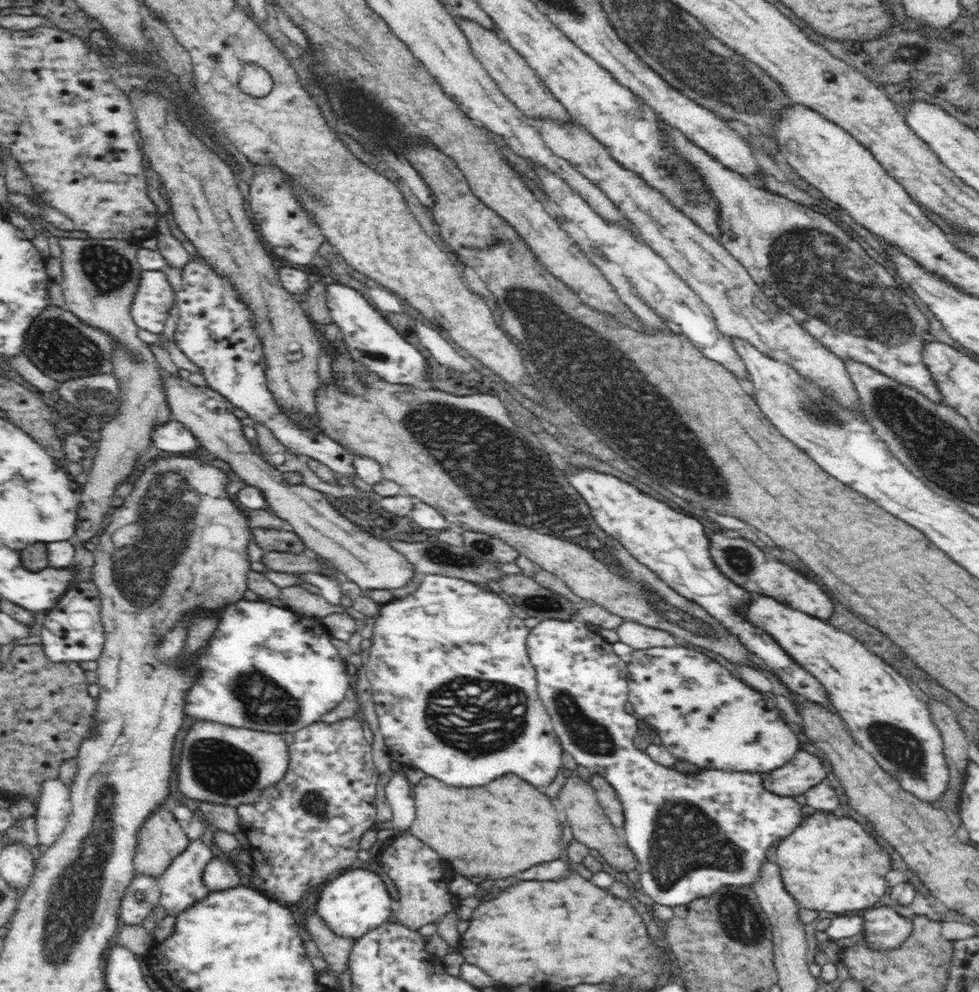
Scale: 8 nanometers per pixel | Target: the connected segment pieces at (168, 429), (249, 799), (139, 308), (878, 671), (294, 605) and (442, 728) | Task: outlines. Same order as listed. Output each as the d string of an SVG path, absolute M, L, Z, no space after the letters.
M176 418L168 420L166 424L154 426L152 432L150 432L150 440L162 452L176 452L176 456L188 454L188 452L194 452L194 450L196 452L202 450L196 444L196 436Z
M196 722L188 728L176 766L176 788L194 802L240 808L256 804L262 792L280 782L290 766L290 750L282 734L228 728Z
M144 270L130 304L130 314L136 328L154 334L164 332L170 318L172 300L176 300L176 296L166 280L166 270Z
M754 594L746 618L770 632L800 666L818 678L830 694L832 706L848 724L850 734L886 772L894 772L894 780L902 790L914 794L922 804L940 802L950 782L942 734L932 720L930 708L916 698L912 686L890 664L868 652L862 642L846 632L766 596Z
M304 586L282 588L282 594L278 600L284 604L284 608L294 610L298 614L304 614L308 618L324 618L328 614L336 614L336 612L342 614L344 612L344 606L330 604L324 596L312 594Z
M426 574L420 576L422 584L410 592L410 596L402 596L402 600L390 600L390 604L380 606L380 614L376 616L376 628L372 636L372 646L368 648L368 662L366 662L366 676L372 690L372 700L378 716L378 726L384 736L384 742L388 746L388 752L394 760L402 762L406 768L420 768L428 776L436 776L438 780L452 784L452 786L482 786L490 782L496 776L502 776L506 772L514 772L528 784L540 788L550 786L554 778L558 776L558 770L562 770L562 742L558 740L554 732L552 718L544 704L538 700L538 680L536 670L530 666L530 654L526 654L526 640L530 636L530 628L526 628L524 620L520 620L512 606L500 598L496 592L490 592L488 588L480 584L470 584L470 580L460 580L454 576L440 576L440 574Z

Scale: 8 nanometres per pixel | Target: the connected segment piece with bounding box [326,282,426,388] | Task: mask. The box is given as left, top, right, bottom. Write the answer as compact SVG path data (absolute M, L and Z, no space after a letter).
M326 284L326 302L332 316L332 322L338 324L340 332L344 334L348 354L366 366L372 374L376 374L382 382L388 384L408 384L408 386L426 386L424 384L424 358L416 348L406 344L396 330L380 318L376 308L362 298L362 294L344 284Z

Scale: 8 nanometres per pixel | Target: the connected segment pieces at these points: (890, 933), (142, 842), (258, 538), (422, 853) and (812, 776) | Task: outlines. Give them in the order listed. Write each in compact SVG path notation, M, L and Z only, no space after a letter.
M892 906L864 910L862 920L864 920L864 928L860 930L862 942L874 944L874 948L882 948L882 952L898 948L898 944L902 944L902 940L906 940L912 934L910 916Z
M166 800L146 824L142 824L142 832L138 834L138 852L134 856L134 868L138 874L158 878L166 868L170 868L172 860L186 850L190 844L186 832L178 824L172 814L172 806Z
M254 528L252 536L264 552L286 552L286 554L308 554L308 548L298 540L296 534L276 528Z
M404 830L398 836L386 840L380 846L376 862L394 882L398 892L398 902L392 912L396 924L408 926L418 932L426 924L438 926L444 920L444 916L458 910L458 898L448 888L450 880L454 878L454 868L448 862L444 862L434 848L410 834L410 830Z
M800 750L786 766L762 774L762 780L766 780L766 788L778 796L802 796L802 792L826 780L826 770L820 764L820 758Z

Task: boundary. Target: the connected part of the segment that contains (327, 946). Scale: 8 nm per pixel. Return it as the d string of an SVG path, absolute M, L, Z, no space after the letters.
M316 914L308 916L306 920L308 920L306 922L308 934L310 934L312 942L318 946L318 950L322 952L322 956L326 958L330 970L336 974L344 974L348 970L350 954L356 944L356 938L342 938L342 936L334 934L328 928L328 924Z

